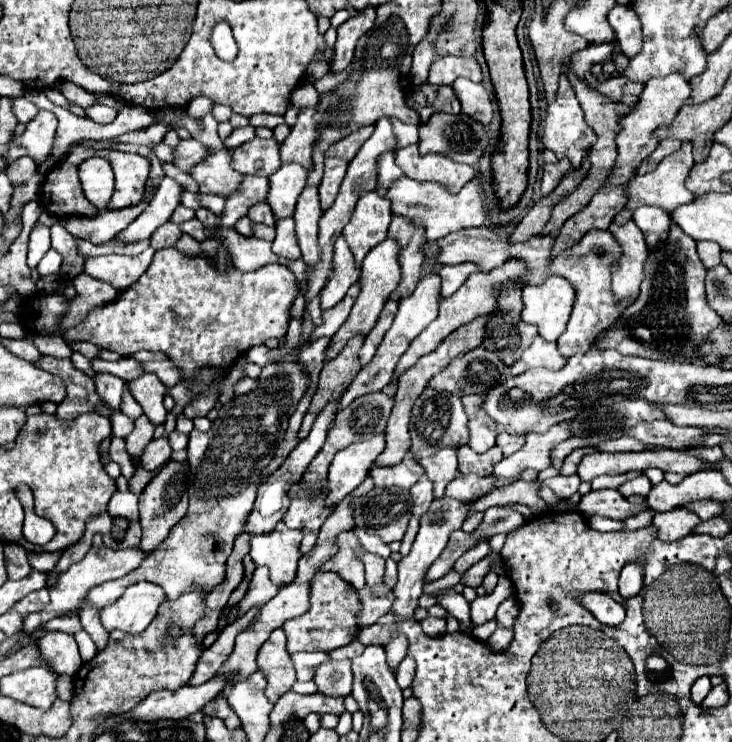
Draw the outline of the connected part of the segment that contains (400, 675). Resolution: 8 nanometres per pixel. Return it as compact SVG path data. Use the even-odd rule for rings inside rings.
M406 656L396 672L396 680L398 680L398 686L400 688L408 688L412 684L412 676L416 672L416 662L412 660L412 656Z

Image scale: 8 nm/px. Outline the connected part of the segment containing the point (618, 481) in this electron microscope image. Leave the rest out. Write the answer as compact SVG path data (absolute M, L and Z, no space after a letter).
M628 472L628 474L618 474L618 476L600 476L592 480L592 490L602 490L602 488L618 488L624 482L640 476L642 472Z

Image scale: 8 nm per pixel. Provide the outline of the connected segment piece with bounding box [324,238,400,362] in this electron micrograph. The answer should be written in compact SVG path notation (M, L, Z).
M386 238L382 244L378 244L376 248L372 248L372 250L366 254L364 264L362 264L362 276L360 276L362 292L360 292L360 296L356 298L356 304L352 306L352 312L350 312L348 320L346 320L346 322L342 324L342 328L332 336L332 340L330 340L330 344L328 344L328 352L326 352L324 362L330 362L332 358L336 358L336 356L340 354L340 350L344 348L344 344L346 344L352 336L366 336L366 334L374 328L374 324L376 324L376 320L378 320L378 316L380 316L380 312L382 312L382 308L384 308L384 304L386 304L386 300L388 300L388 296L396 290L396 286L398 286L398 282L400 282L400 264L398 264L398 260L396 260L398 252L400 252L400 246L398 246L394 240Z

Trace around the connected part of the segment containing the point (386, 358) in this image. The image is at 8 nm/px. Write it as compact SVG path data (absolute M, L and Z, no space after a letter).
M430 258L424 262L424 276L422 280L418 282L416 290L412 292L412 296L408 298L402 298L400 304L398 304L398 312L396 312L396 318L390 326L390 330L386 332L382 344L378 346L378 352L376 356L370 360L370 364L362 366L362 370L358 372L358 376L354 378L354 382L350 384L350 388L342 394L340 402L338 402L338 410L350 406L350 402L354 402L356 398L364 396L364 394L370 394L370 392L380 392L384 386L388 386L392 382L392 376L394 376L394 368L400 360L400 356L408 350L410 342L438 316L438 302L440 302L440 278L434 274L434 268L436 268L436 258Z

